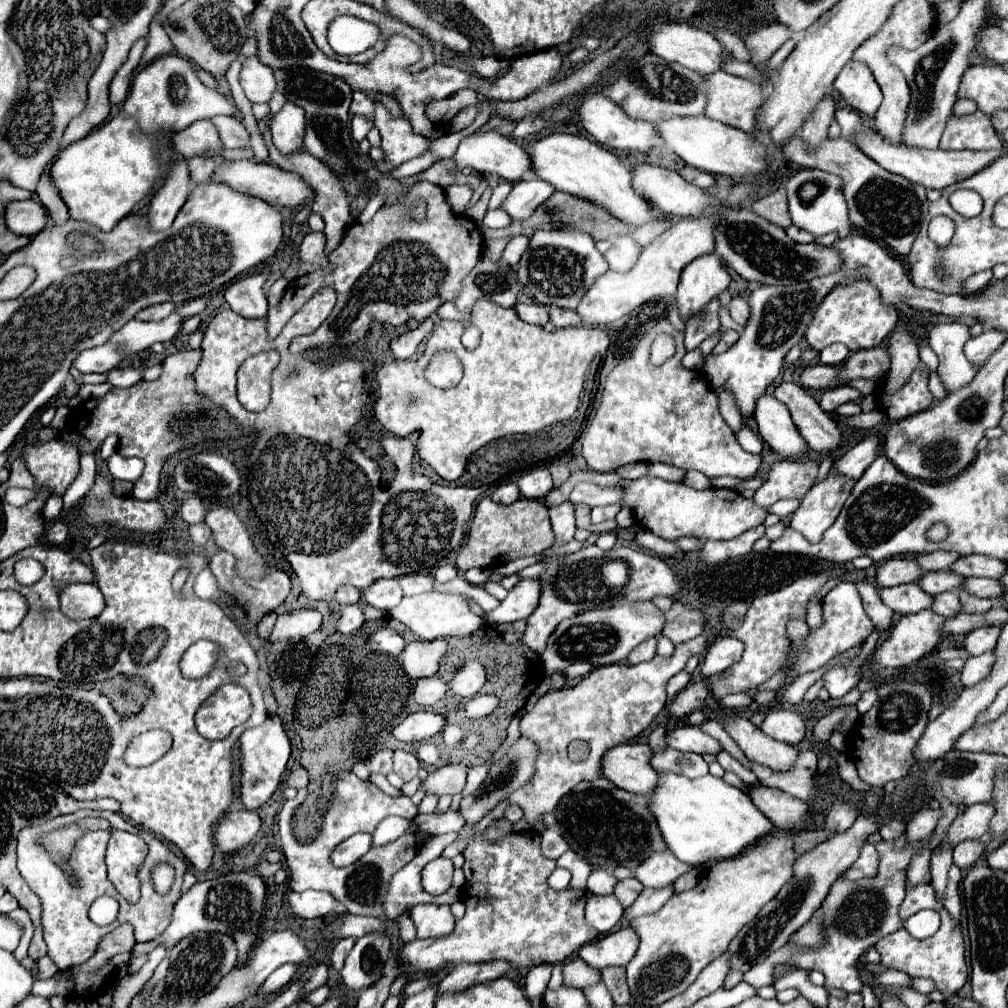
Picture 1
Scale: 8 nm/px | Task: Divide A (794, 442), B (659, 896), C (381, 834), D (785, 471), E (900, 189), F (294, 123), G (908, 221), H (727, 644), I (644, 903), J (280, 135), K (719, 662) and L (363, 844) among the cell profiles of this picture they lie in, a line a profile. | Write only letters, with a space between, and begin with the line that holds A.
A
B I
C
D
E G
F J
H K
L

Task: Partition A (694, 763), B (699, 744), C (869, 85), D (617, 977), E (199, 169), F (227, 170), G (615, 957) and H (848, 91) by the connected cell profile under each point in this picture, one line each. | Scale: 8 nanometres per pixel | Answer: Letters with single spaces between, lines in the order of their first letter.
A
B
C H
D
E
F
G

